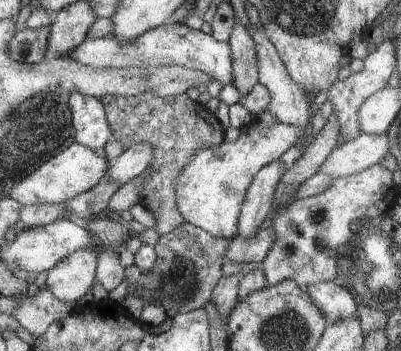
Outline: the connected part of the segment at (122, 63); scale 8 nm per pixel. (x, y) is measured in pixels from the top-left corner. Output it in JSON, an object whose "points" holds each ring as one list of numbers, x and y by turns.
{"points":[[180,23,164,24,156,29,147,30,136,41,119,41,116,37,103,39,86,37,68,57,97,69,153,69,160,65,178,65,207,72,213,80,218,80,223,85,233,84,230,45,218,42,211,34]]}

